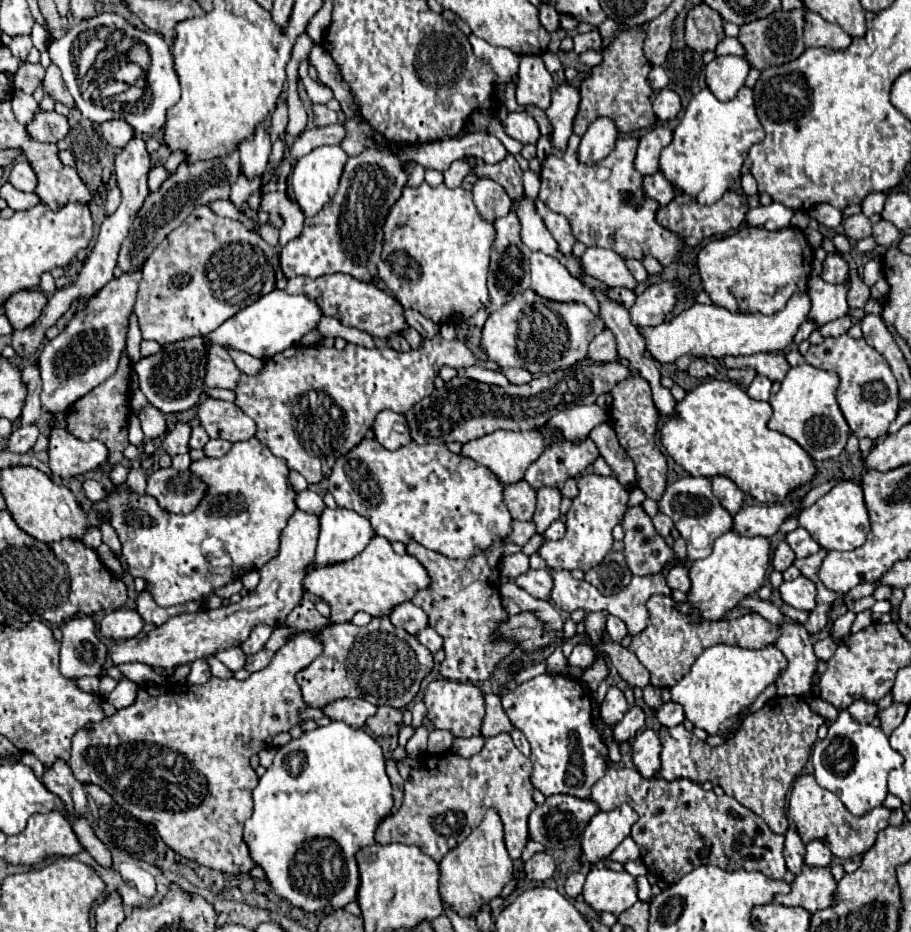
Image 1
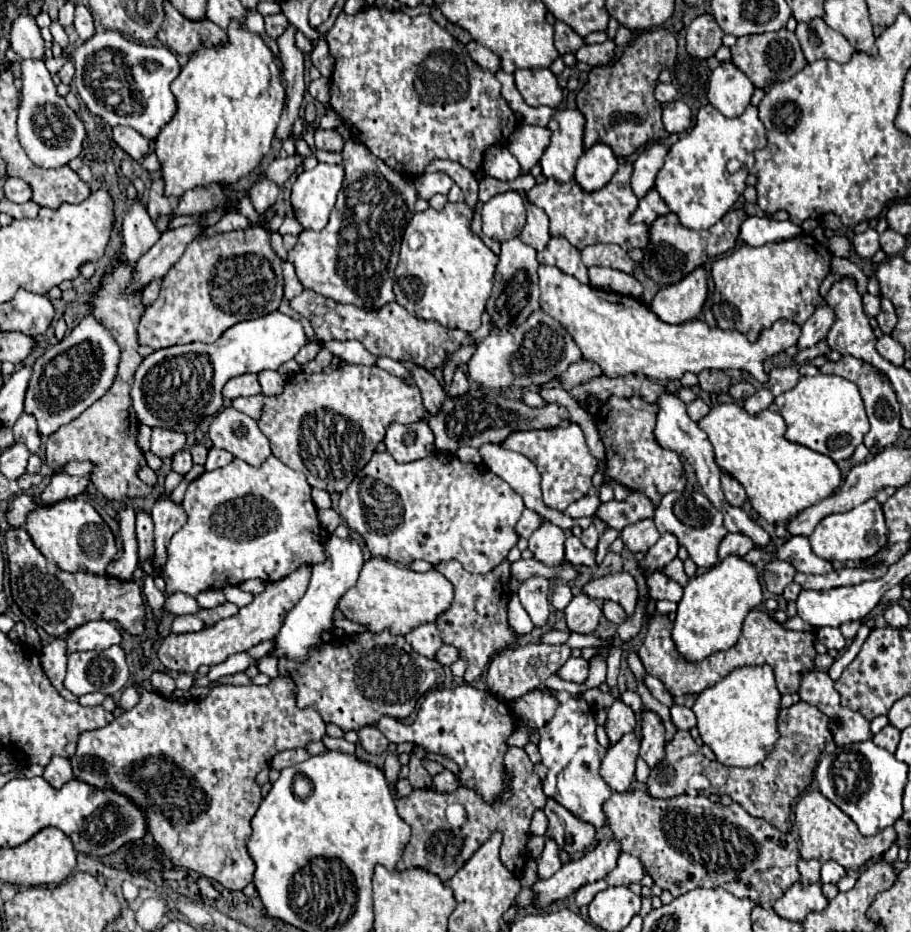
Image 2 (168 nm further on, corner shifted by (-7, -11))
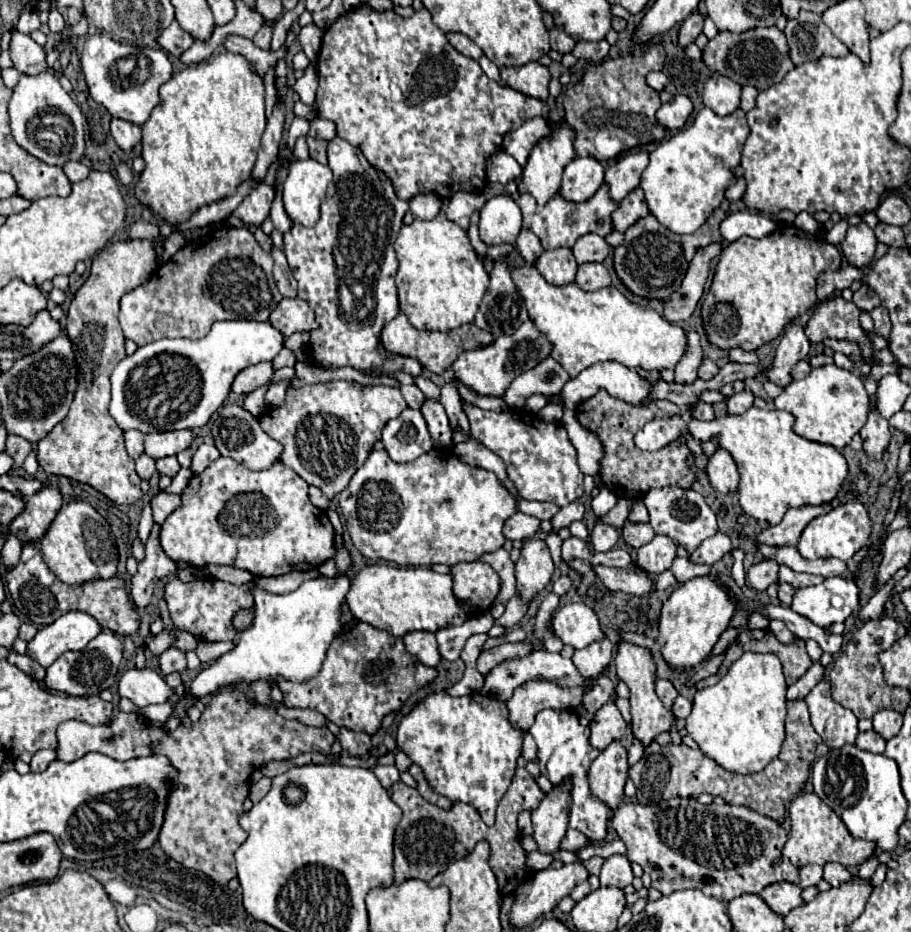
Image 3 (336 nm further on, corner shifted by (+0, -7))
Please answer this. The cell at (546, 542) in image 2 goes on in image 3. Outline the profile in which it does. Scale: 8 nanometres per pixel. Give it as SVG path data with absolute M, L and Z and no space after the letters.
M523 539L521 557L515 563L517 591L531 601L541 589L545 589L555 571L549 547L543 539Z

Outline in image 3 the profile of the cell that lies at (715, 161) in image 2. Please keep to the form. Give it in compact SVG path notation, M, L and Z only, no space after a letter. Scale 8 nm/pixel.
M703 107L689 127L661 141L649 155L651 161L639 185L645 191L649 211L659 223L673 233L695 233L721 205L725 191L737 181L735 169L741 163L741 151L749 133L743 109L719 117L709 107Z

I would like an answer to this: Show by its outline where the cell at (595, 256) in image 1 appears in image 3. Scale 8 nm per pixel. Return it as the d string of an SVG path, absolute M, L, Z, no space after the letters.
M583 263L579 265L575 283L585 291L597 291L611 285L611 273L603 263Z

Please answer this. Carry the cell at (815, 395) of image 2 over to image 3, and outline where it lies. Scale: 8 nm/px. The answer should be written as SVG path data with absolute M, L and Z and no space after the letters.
M837 365L811 369L811 375L807 375L807 379L789 383L773 403L777 409L787 411L795 417L793 431L797 435L809 441L827 443L839 451L851 443L855 433L859 433L859 429L867 421L869 411L869 395L863 387L863 379Z

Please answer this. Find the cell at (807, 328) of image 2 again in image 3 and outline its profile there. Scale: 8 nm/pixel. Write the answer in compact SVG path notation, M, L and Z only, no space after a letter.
M791 325L779 347L777 347L777 353L775 353L775 359L771 363L771 369L767 373L767 379L785 387L791 383L791 369L795 367L797 361L805 359L807 353L809 353L809 339L805 335L805 325Z

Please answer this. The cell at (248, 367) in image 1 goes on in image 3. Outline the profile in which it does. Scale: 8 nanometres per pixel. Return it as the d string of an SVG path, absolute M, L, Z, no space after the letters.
M273 381L265 393L267 407L279 407L285 399L285 391L291 385L291 381Z

